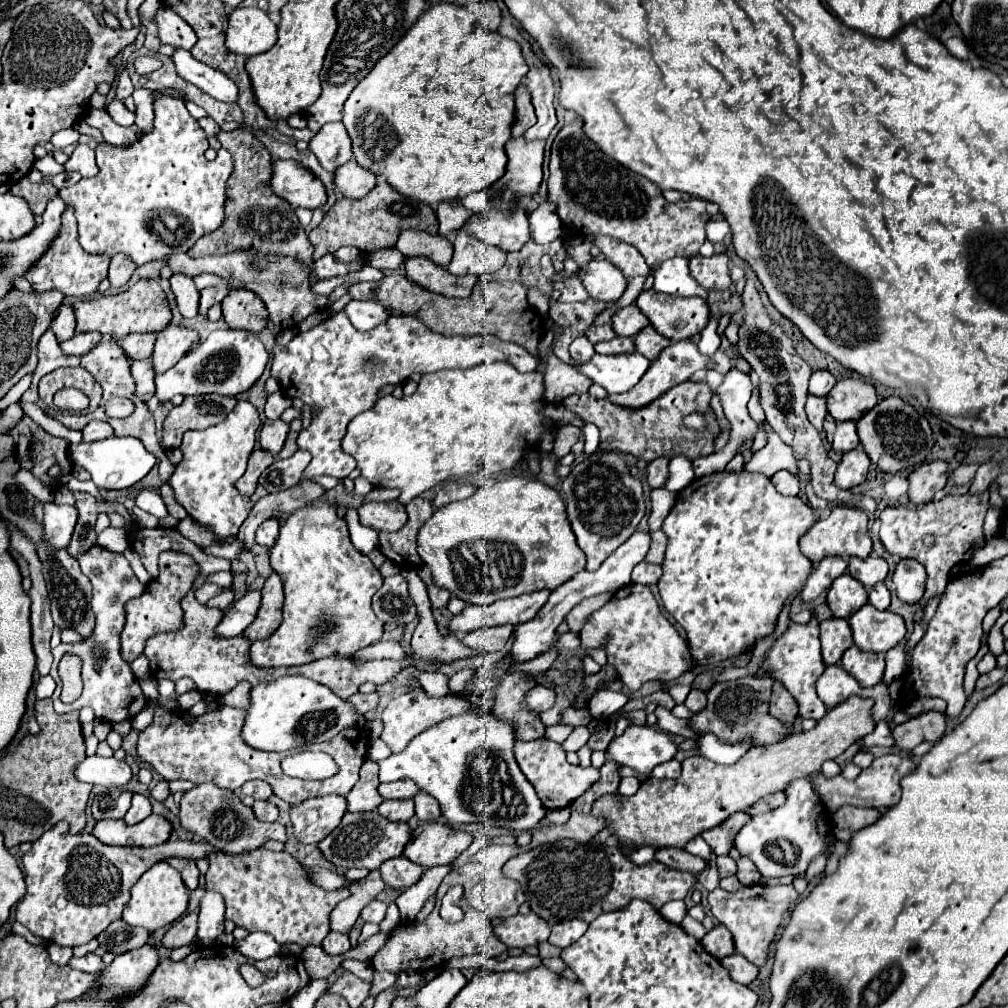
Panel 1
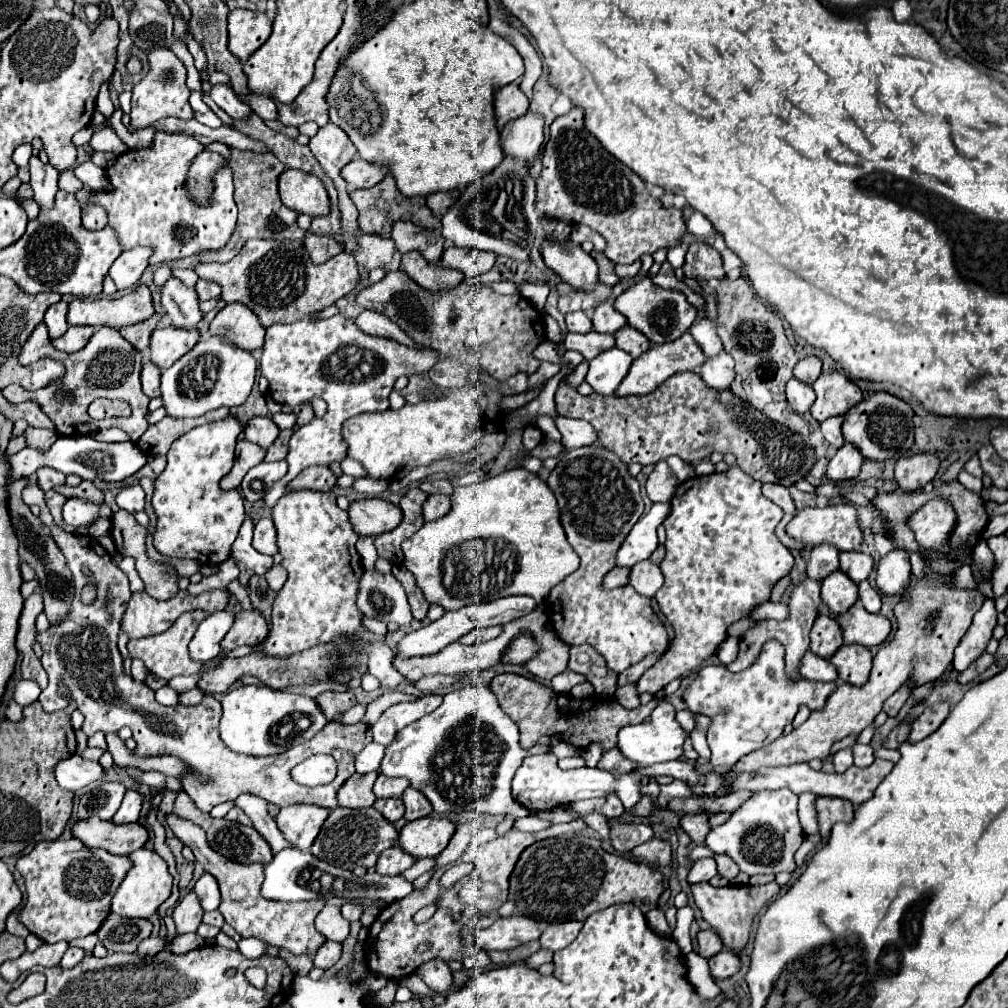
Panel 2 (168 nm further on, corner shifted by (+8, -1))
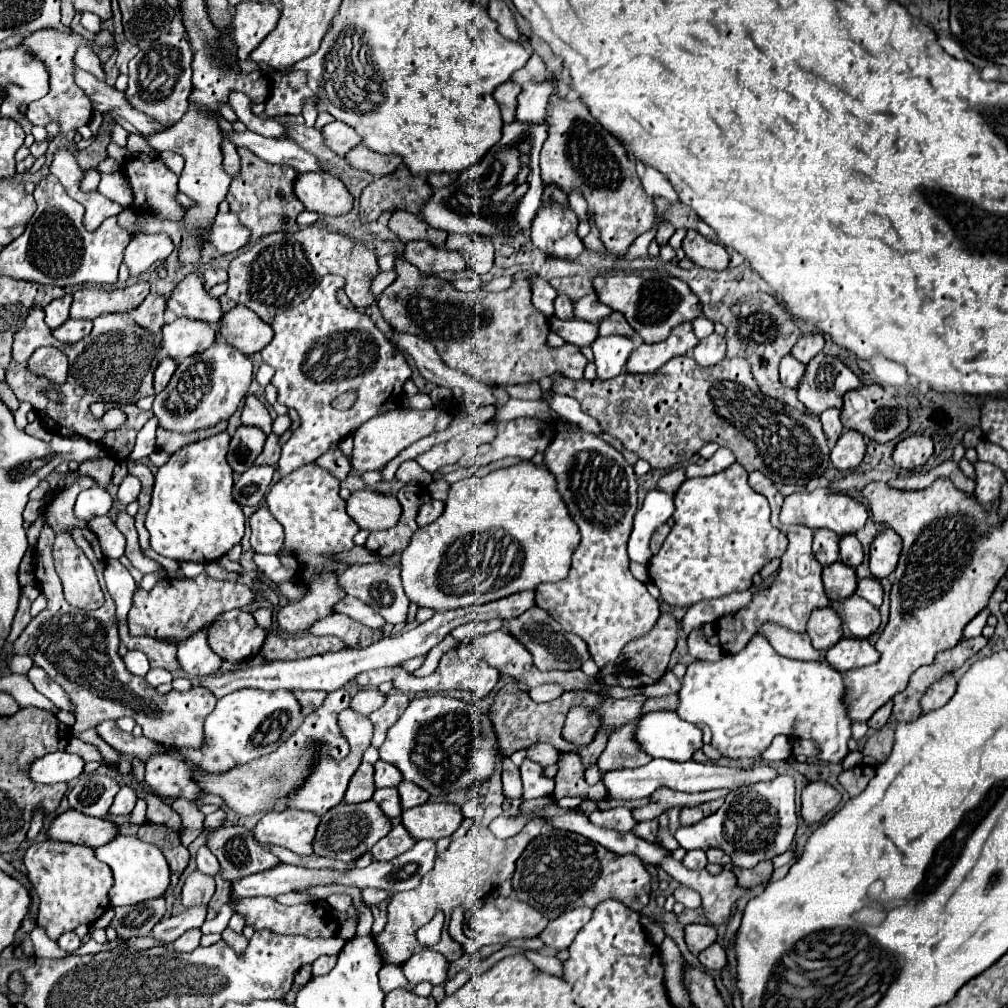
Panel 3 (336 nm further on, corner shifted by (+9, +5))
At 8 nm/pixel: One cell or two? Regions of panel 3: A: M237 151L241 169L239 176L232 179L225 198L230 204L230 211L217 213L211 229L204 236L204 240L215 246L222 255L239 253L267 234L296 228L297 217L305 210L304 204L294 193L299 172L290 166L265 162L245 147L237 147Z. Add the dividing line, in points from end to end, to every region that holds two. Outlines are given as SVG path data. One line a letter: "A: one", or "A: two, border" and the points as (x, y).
A: two, border (230, 211), (237, 216), (239, 221), (250, 232), (250, 243)

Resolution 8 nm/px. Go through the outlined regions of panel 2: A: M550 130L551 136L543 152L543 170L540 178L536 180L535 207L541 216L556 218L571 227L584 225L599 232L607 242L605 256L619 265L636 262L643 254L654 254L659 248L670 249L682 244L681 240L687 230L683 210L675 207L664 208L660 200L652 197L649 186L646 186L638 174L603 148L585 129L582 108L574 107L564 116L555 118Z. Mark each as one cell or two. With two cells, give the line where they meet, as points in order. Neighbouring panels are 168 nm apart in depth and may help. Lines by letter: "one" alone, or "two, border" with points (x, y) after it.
A: one

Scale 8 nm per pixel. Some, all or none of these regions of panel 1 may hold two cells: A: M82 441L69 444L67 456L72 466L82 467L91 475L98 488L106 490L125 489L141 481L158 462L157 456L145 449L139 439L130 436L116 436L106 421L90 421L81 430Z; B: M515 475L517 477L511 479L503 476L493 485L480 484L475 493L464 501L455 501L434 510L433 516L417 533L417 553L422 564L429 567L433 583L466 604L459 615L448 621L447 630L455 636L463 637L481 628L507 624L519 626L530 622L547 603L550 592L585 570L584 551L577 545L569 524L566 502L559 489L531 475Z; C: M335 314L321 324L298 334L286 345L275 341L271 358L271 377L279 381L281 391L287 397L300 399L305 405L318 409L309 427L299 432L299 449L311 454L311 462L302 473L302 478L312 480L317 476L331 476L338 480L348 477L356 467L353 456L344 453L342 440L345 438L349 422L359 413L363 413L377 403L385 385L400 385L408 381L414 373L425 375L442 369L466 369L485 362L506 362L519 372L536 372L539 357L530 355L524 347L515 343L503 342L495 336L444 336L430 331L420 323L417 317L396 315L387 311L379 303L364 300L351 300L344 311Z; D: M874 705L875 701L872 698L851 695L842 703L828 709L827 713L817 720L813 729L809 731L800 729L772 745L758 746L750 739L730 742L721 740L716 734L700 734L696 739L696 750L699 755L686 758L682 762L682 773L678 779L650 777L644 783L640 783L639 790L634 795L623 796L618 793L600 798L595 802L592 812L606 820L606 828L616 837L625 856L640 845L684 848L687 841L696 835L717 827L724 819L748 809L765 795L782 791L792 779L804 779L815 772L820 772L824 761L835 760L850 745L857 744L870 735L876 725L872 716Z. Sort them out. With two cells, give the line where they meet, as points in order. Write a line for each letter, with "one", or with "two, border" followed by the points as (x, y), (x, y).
A: two, border (113, 433), (111, 436), (102, 439), (82, 440)
B: two, border (549, 592), (546, 589), (532, 590), (516, 596), (503, 597), (485, 605), (466, 604)
C: two, border (344, 311), (350, 322), (361, 331), (368, 330), (385, 321), (393, 313)
D: two, border (756, 745), (731, 764), (713, 762), (705, 756), (699, 755)

